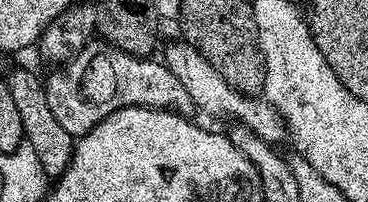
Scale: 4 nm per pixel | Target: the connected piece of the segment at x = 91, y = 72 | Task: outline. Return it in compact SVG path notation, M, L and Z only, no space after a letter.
M100 39L54 69L57 70L50 77L44 78L47 107L75 139L90 133L107 115L136 105L144 109L172 109L182 115L194 112L191 95L164 63L153 57L127 55L127 51L119 51Z

